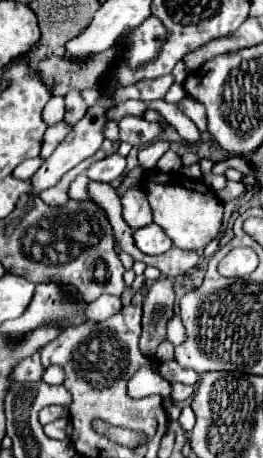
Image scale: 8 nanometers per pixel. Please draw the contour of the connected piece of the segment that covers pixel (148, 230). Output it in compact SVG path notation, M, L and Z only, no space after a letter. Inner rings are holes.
M156 223L136 229L134 241L136 241L136 247L146 255L162 255L172 247L170 237Z

